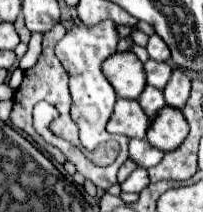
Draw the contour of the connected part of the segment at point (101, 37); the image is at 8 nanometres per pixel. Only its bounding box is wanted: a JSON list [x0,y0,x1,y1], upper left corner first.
[55,20,129,190]

